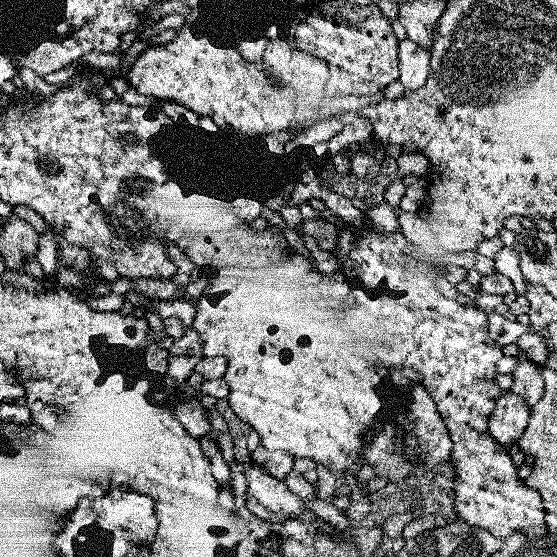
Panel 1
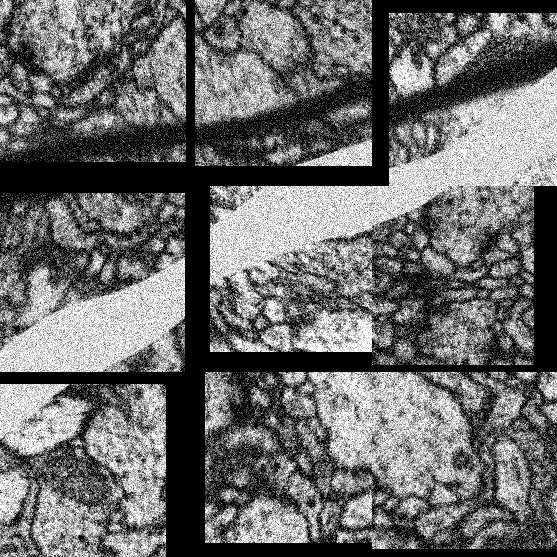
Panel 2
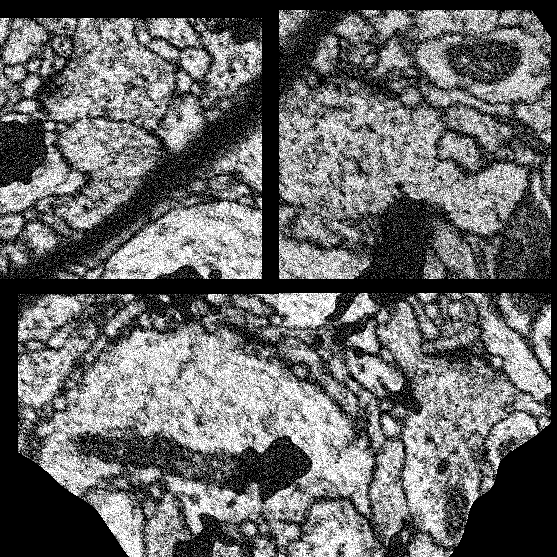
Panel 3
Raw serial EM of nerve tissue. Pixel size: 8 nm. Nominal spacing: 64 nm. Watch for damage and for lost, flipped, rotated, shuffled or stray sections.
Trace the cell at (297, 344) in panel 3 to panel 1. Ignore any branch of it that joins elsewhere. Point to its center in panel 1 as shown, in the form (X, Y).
(190, 413)

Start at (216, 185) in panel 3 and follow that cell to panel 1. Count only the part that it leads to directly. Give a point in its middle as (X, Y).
(334, 288)

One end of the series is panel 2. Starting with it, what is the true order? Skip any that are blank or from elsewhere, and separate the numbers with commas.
2, 1, 3

